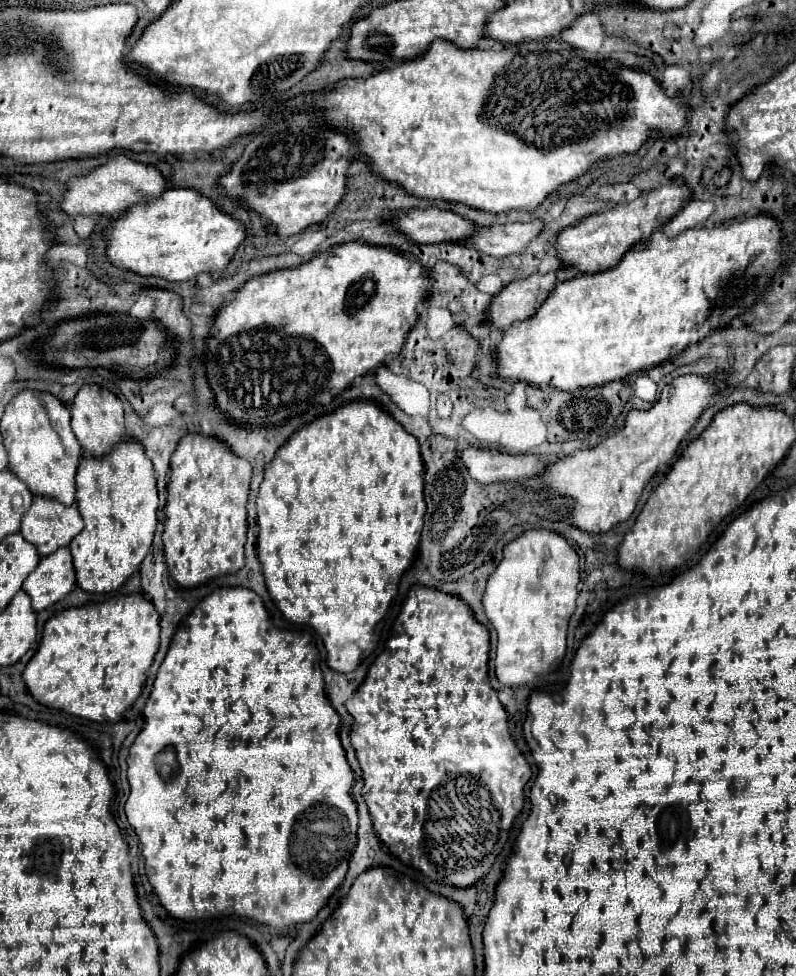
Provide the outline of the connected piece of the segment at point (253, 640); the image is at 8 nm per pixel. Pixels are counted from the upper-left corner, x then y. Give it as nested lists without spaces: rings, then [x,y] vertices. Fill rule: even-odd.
[[[219,587],[201,599],[201,603],[177,627],[167,655],[157,671],[157,679],[153,683],[153,691],[147,699],[143,715],[145,727],[129,747],[127,757],[131,795],[125,803],[125,815],[141,839],[149,883],[153,885],[161,905],[169,911],[169,915],[177,919],[203,919],[219,913],[241,915],[275,929],[311,921],[331,897],[331,893],[341,885],[347,873],[347,861],[357,843],[357,805],[351,797],[355,775],[345,759],[345,749],[339,741],[339,715],[331,707],[323,689],[323,675],[317,665],[317,645],[313,635],[307,631],[297,633],[281,631],[275,626],[269,627],[269,615],[255,591],[245,587]],[[165,745],[173,745],[175,753],[179,755],[179,775],[171,781],[163,781],[153,763],[155,755]]]

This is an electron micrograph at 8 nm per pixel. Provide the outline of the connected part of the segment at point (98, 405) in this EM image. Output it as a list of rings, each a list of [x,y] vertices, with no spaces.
[[[83,385],[79,389],[79,393],[75,395],[75,401],[73,401],[73,407],[71,407],[71,417],[73,417],[71,419],[71,429],[77,437],[77,441],[81,443],[83,451],[89,453],[89,455],[105,455],[125,435],[121,399],[113,391],[109,391],[107,387]]]

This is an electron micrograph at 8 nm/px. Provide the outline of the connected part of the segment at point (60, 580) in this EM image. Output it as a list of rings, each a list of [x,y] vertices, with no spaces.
[[[69,547],[41,557],[39,565],[23,581],[23,591],[31,597],[35,611],[43,611],[61,601],[75,585],[75,569]]]

